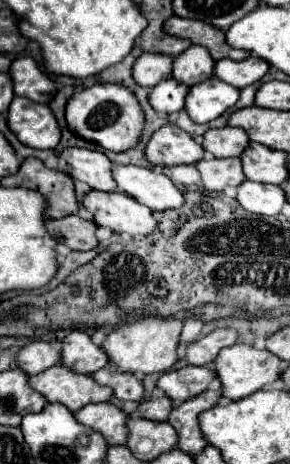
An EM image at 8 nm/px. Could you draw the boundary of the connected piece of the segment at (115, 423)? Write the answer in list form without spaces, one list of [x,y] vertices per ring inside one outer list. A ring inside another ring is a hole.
[[[109,402],[87,404],[75,412],[77,422],[103,434],[107,444],[125,444],[127,440],[127,414]]]

